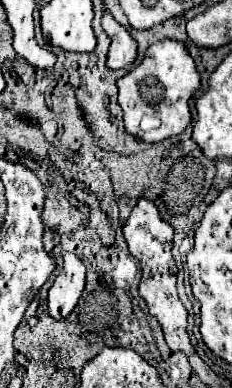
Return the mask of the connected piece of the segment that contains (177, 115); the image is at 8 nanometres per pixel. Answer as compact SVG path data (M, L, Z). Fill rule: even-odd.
M165 39L151 45L145 59L131 73L121 77L117 81L117 87L125 129L145 143L157 143L183 133L185 127L191 123L189 99L195 91L201 89L201 77L185 45Z

